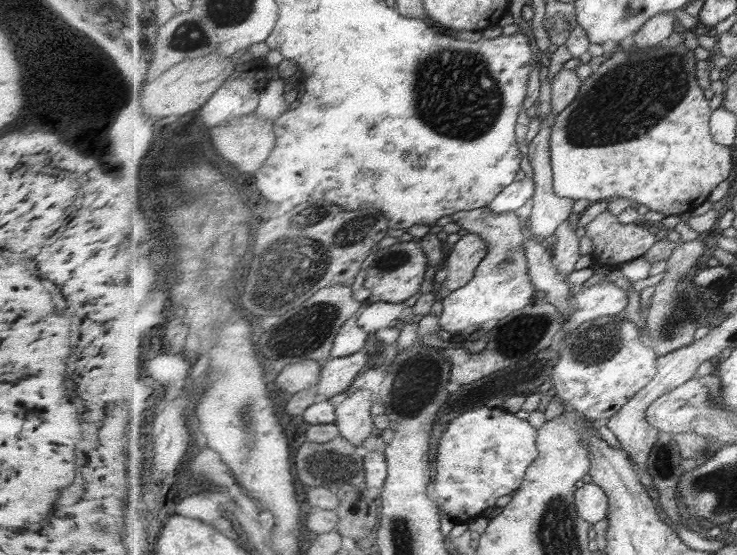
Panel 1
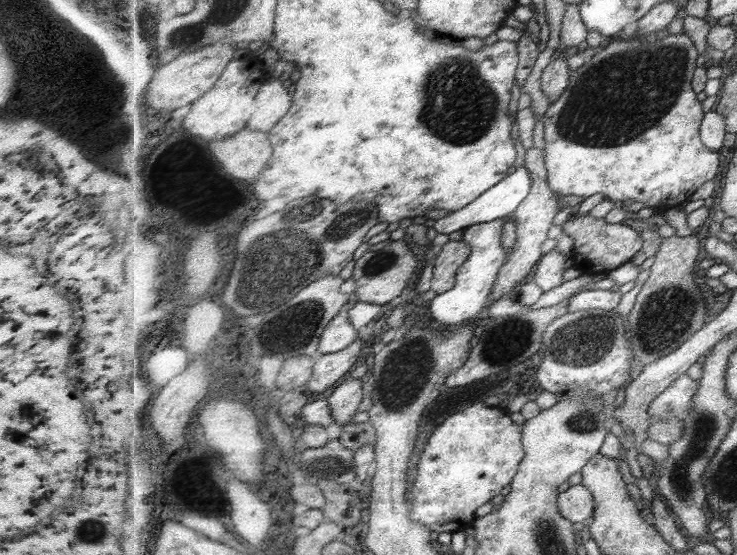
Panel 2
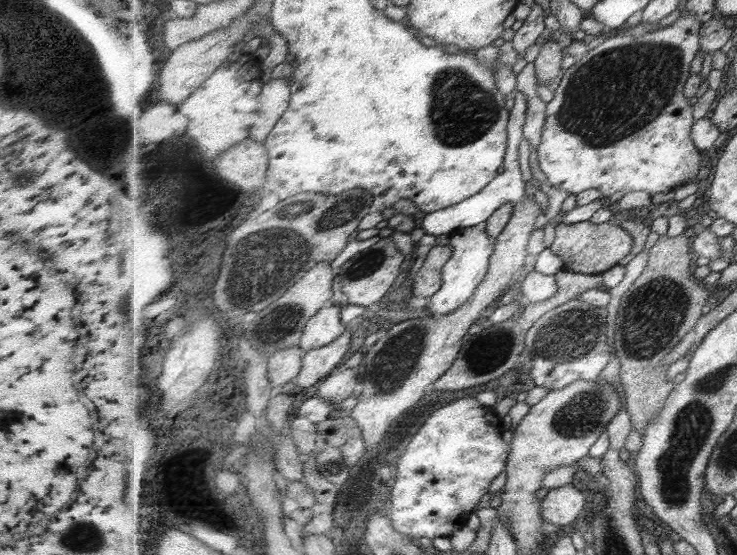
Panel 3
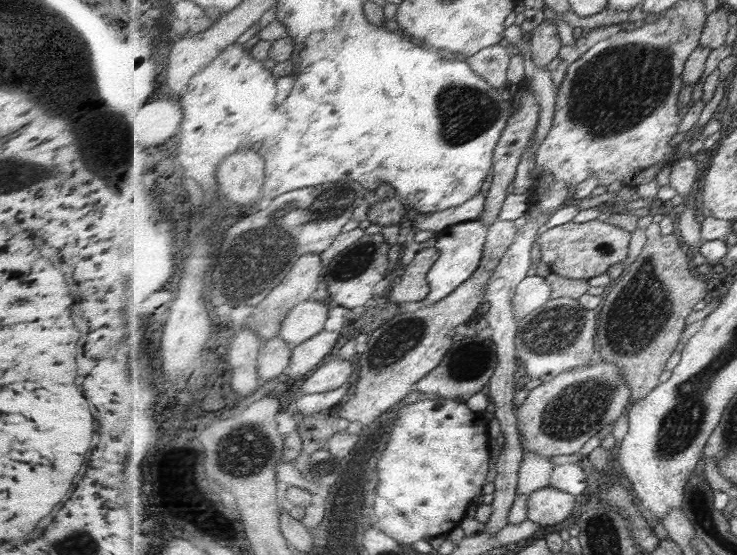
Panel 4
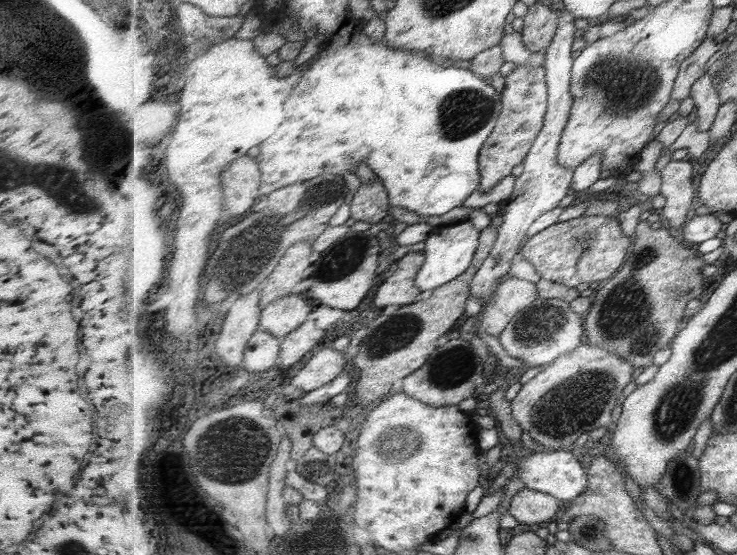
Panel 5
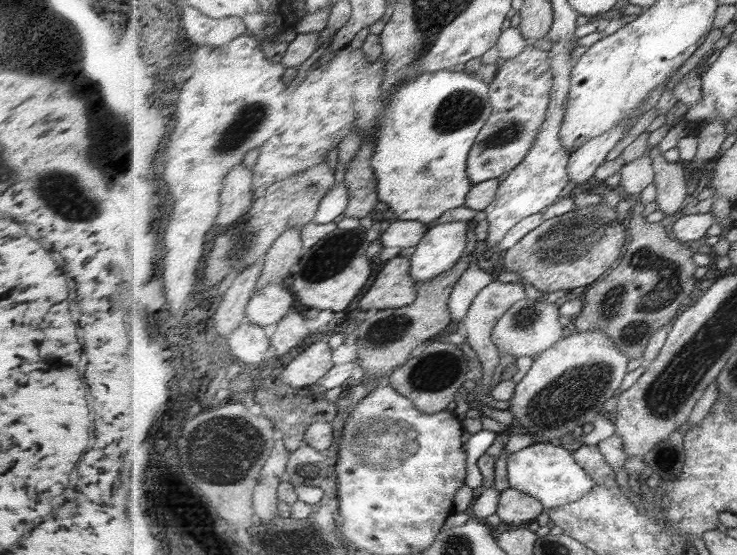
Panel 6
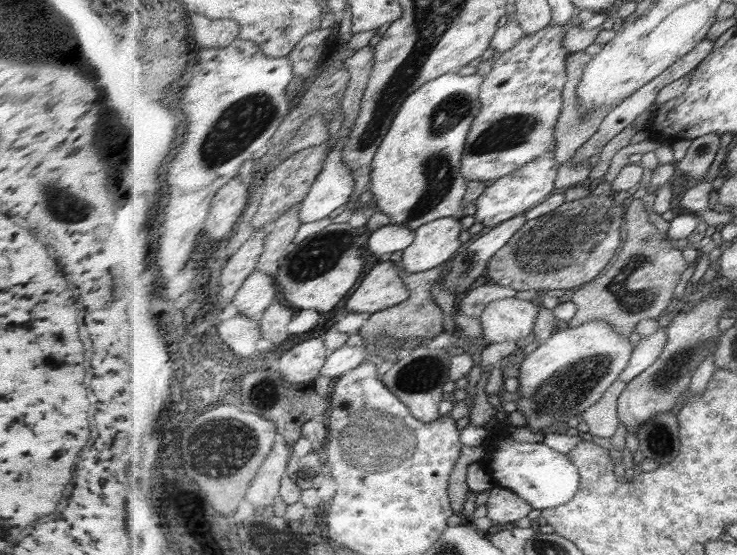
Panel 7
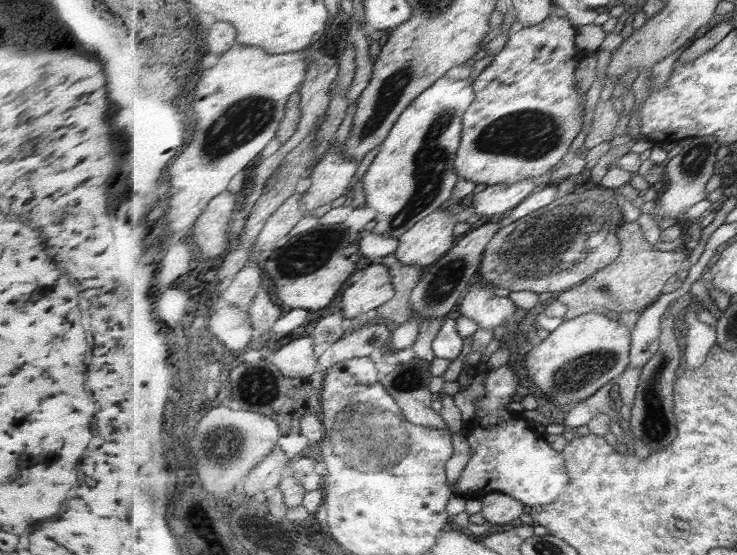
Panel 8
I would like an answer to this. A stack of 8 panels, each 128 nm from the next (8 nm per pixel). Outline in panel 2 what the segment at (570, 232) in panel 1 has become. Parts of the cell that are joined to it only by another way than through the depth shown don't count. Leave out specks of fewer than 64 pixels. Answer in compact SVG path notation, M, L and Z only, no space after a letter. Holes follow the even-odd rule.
M559 249L543 255L530 277L543 291L553 290L565 282L565 261Z

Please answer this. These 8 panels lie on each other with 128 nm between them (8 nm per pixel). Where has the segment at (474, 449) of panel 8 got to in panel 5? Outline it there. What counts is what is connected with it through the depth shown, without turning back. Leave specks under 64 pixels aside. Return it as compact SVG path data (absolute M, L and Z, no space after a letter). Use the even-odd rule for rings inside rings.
M553 449L531 453L521 461L519 476L525 488L529 490L539 490L545 494L555 496L561 502L570 501L580 497L589 486L588 470L581 466L577 460L577 452L572 449Z

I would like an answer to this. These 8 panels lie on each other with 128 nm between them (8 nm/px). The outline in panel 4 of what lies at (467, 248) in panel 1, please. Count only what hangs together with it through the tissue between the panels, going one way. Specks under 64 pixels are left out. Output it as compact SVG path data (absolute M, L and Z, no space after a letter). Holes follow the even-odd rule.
M435 247L421 249L414 259L406 266L404 273L390 291L387 300L393 303L421 302L426 300L431 292L431 284L427 280L429 271L437 263L441 252Z

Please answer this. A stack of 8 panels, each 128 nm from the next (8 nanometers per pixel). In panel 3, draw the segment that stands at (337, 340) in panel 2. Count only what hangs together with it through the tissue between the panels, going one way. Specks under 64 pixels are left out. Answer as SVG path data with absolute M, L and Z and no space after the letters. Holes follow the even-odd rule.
M339 301L319 309L311 321L305 323L305 333L301 335L301 348L305 352L327 346L337 341L347 327L341 322L343 302Z

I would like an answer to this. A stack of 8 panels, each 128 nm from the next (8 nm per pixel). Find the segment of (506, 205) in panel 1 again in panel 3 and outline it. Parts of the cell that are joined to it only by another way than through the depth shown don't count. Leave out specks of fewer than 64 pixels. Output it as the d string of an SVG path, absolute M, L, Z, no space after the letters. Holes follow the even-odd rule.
M517 90L513 94L514 106L510 111L510 121L508 122L508 149L505 153L505 166L502 172L497 175L493 182L489 183L481 192L463 200L459 204L449 206L445 209L429 212L423 215L421 228L425 234L433 236L441 236L446 234L450 236L455 230L460 228L471 228L478 224L485 223L489 217L501 209L501 205L505 203L513 203L515 206L527 197L526 182L523 182L523 172L519 166L519 146L525 140L524 126L526 124L526 116L528 111L527 97L523 92Z

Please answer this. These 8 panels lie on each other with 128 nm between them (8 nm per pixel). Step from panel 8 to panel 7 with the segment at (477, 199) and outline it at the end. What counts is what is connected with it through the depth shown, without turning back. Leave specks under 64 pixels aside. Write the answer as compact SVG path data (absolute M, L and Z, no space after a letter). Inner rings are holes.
M557 150L545 152L537 160L519 168L517 172L507 174L507 176L497 179L490 187L486 187L473 207L475 221L483 224L485 229L493 228L509 219L524 215L527 211L543 203L554 193L555 180L557 180L559 167L561 167L561 164L555 160L555 153Z

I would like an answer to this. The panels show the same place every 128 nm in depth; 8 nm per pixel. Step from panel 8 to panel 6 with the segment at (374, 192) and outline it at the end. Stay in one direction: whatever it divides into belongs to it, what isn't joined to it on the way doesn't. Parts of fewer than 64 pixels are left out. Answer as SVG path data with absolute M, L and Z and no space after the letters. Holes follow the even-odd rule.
M343 48L331 61L311 71L296 89L291 90L287 122L281 134L273 136L261 146L261 152L252 167L254 189L267 190L279 180L289 178L295 173L311 169L315 165L326 164L327 154L359 127L363 140L373 137L379 144L375 146L372 165L377 176L377 198L389 206L390 213L399 220L417 221L429 224L441 218L447 210L461 208L471 192L473 182L469 178L469 153L475 145L479 131L493 115L490 84L476 74L466 73L461 68L425 72L417 78L405 80L403 86L395 90L383 90L385 83L383 58L367 62L363 48L351 50Z

